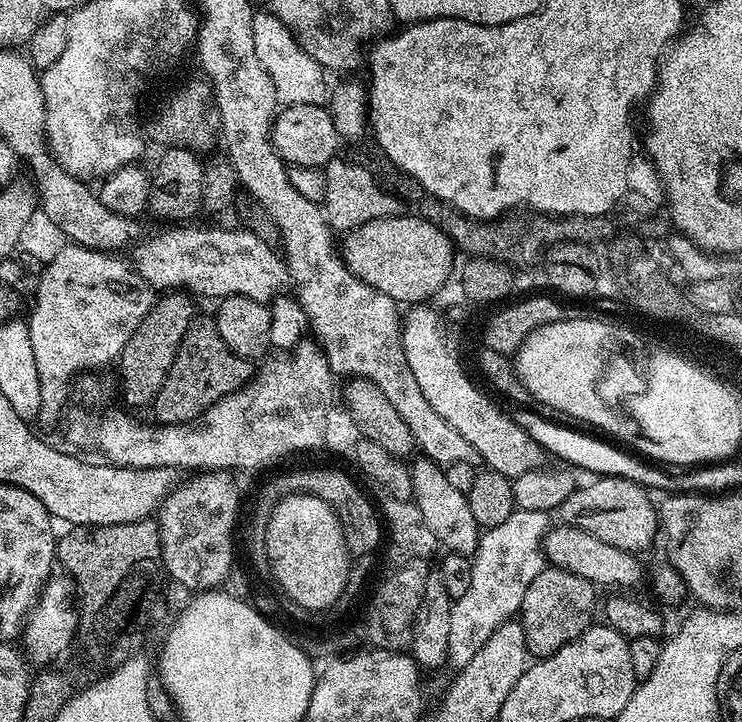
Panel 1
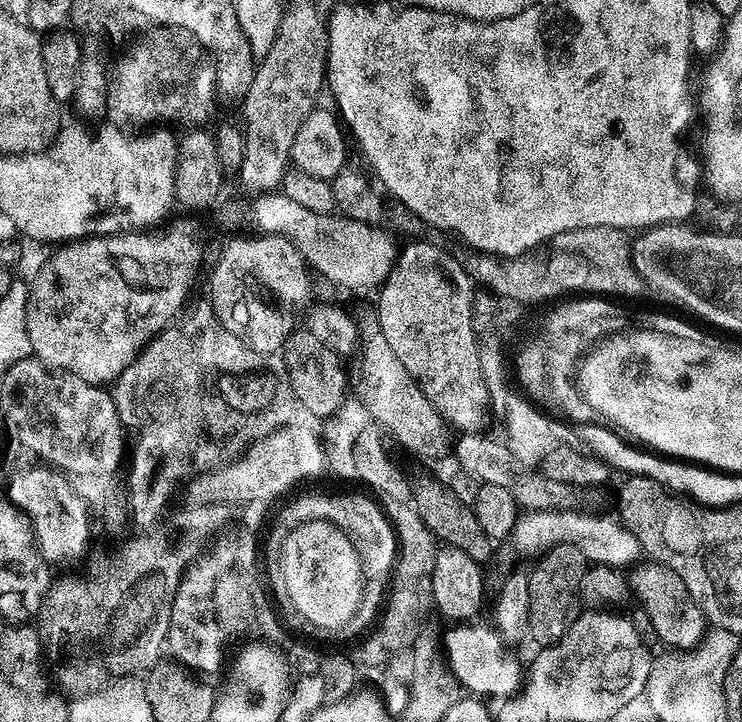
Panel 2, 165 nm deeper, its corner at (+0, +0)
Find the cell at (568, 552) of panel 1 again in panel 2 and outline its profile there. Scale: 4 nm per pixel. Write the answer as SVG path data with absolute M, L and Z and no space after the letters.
M642 562L631 569L627 577L631 595L636 598L642 610L646 610L647 617L653 626L655 639L669 644L672 650L691 650L699 647L706 633L704 611L690 598L690 590L686 590L686 582L674 574L666 566L655 562Z

